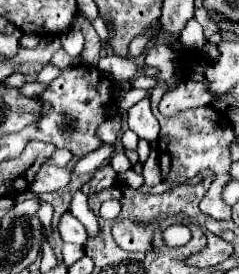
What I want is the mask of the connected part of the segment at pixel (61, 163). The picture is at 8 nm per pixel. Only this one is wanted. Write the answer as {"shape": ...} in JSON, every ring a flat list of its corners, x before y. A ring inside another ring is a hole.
{"shape":[[57,149,45,164,56,165,59,167,65,167,73,158,73,155,70,151,66,149]]}

